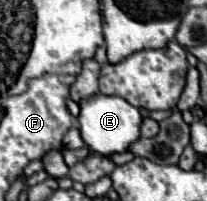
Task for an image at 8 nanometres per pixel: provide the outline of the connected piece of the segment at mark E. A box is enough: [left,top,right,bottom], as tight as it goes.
[79,95,141,157]

